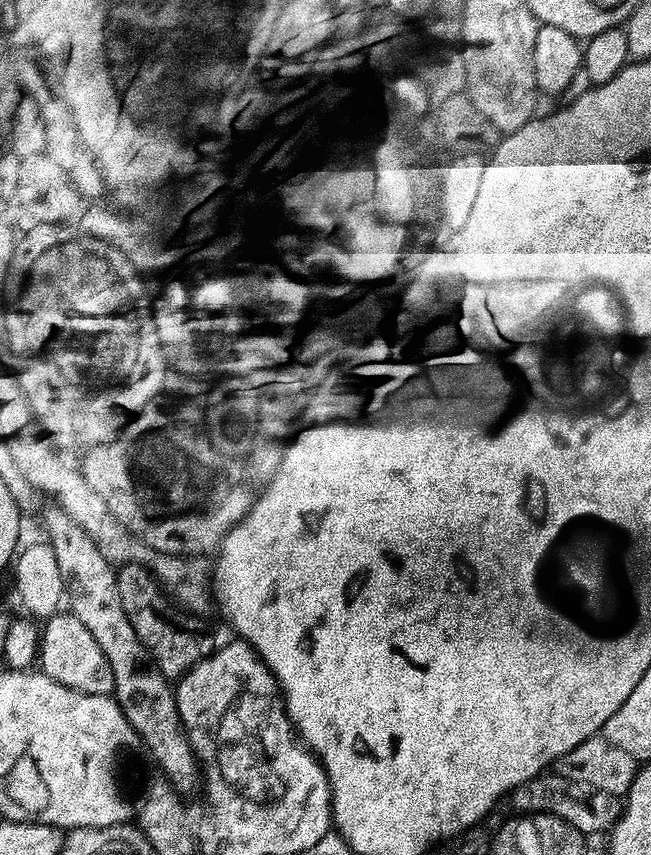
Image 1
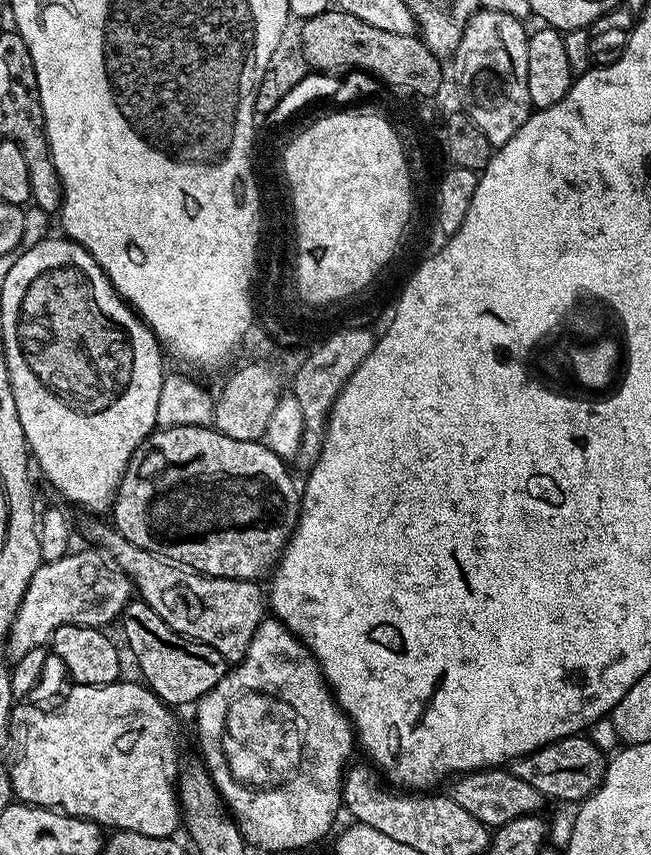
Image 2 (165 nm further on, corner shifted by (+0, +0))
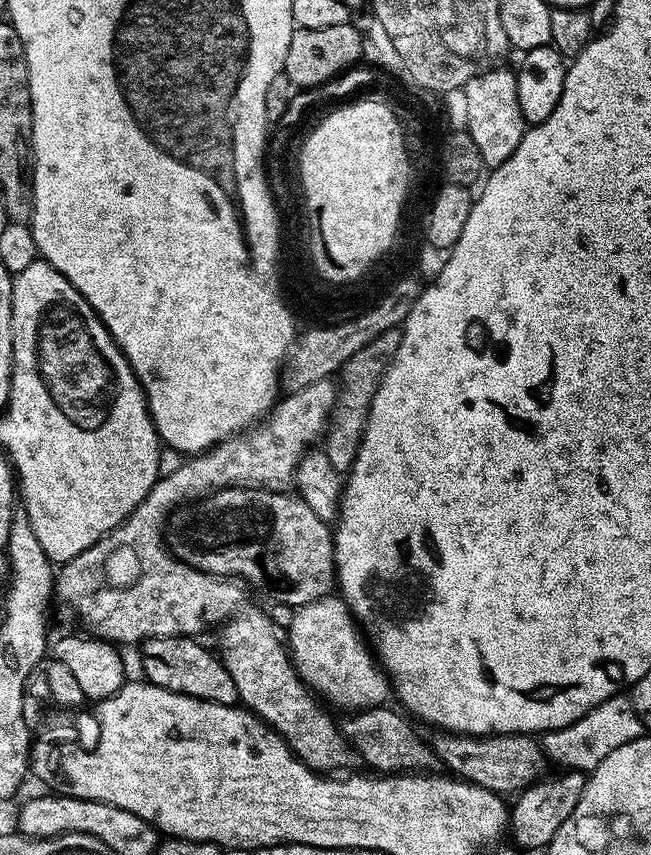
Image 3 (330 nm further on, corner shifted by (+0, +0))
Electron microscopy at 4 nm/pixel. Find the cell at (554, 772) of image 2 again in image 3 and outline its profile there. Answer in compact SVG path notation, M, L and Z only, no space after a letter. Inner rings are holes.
M444 732L431 737L430 743L436 751L436 759L445 764L449 773L470 784L477 784L497 794L512 792L519 794L529 784L536 783L545 775L546 757L544 749L536 744L531 735L513 734L510 736L462 736L454 732Z

